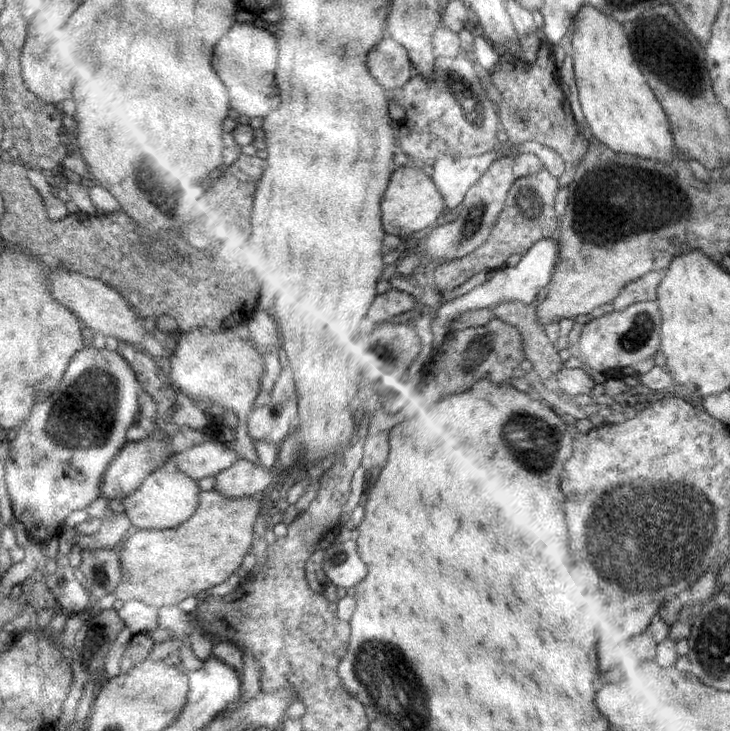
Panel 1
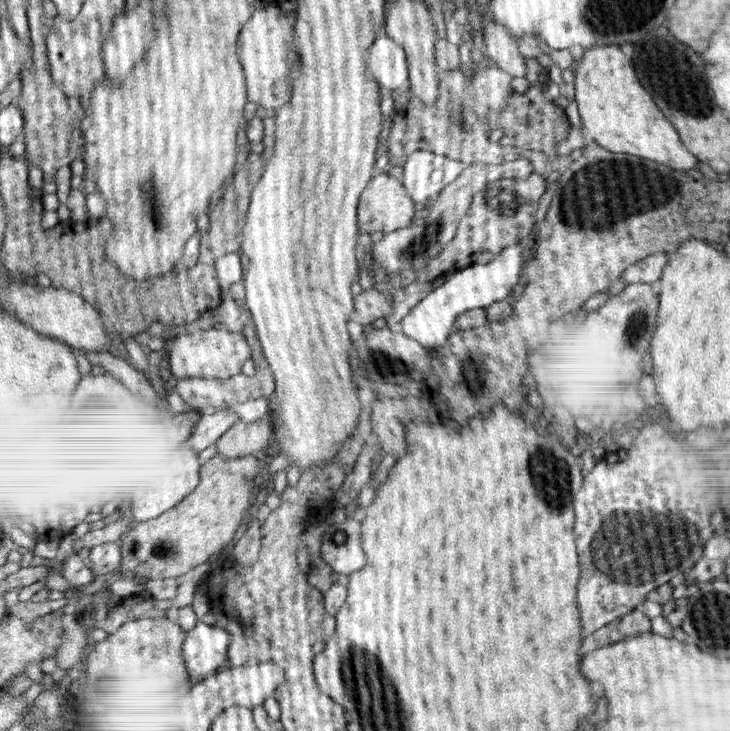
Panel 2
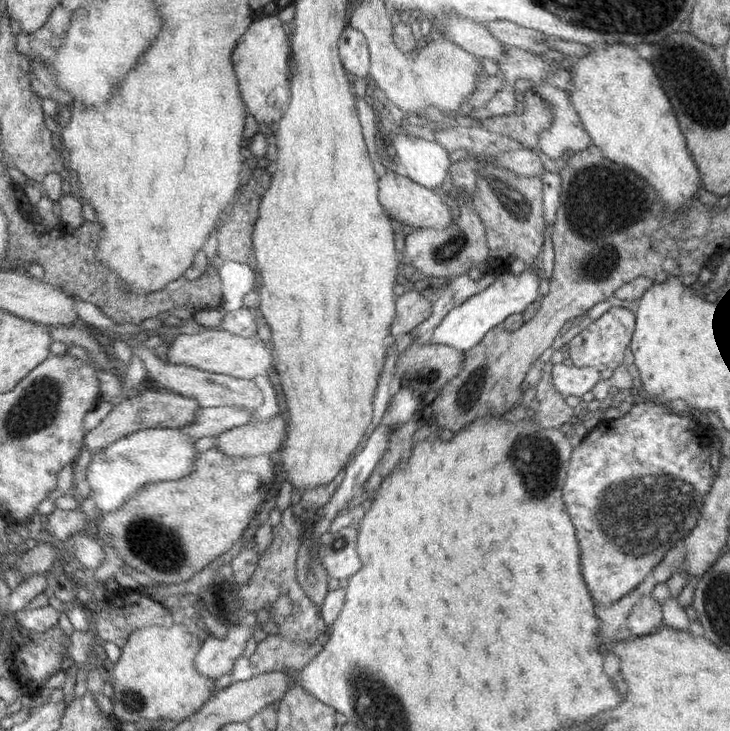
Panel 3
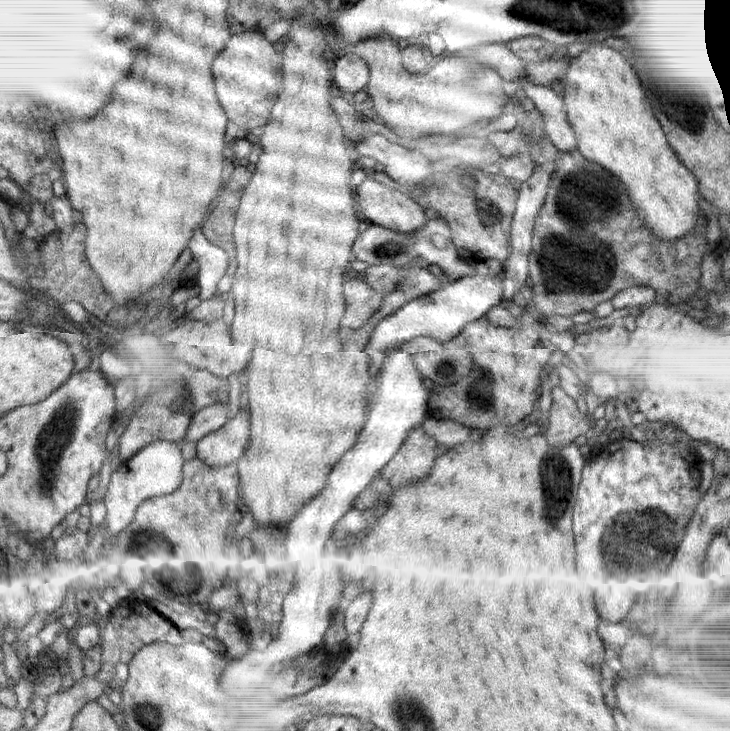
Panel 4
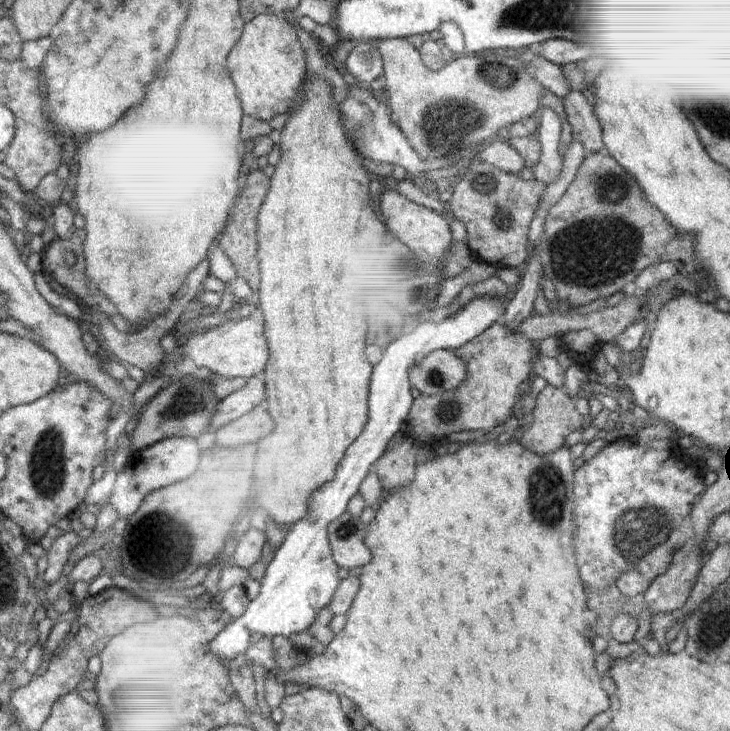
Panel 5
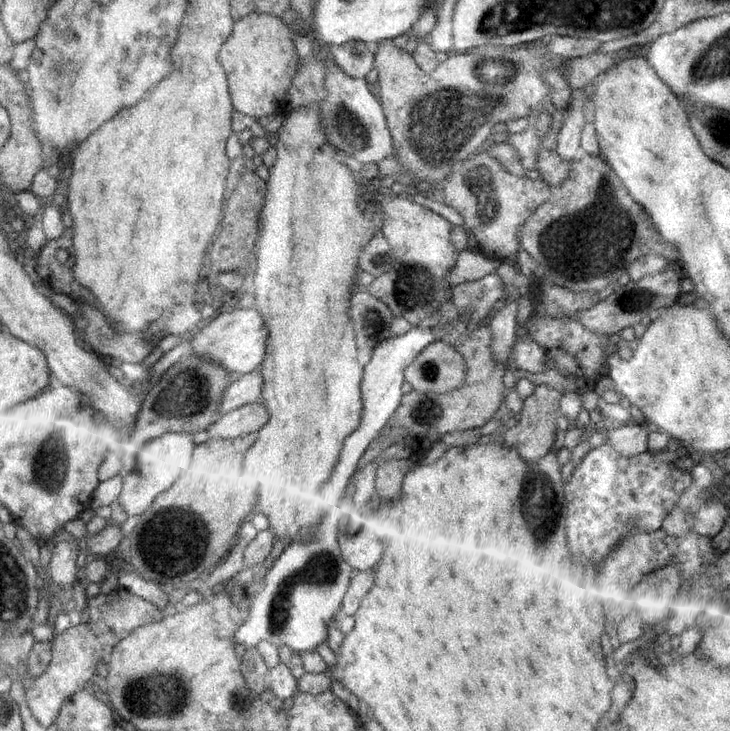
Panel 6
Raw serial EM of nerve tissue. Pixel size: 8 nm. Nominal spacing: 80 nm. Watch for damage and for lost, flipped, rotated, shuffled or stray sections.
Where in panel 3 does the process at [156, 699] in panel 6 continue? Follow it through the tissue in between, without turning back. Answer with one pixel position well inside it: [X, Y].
[159, 676]

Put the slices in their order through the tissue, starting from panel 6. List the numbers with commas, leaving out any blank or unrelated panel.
6, 5, 4, 3, 2, 1

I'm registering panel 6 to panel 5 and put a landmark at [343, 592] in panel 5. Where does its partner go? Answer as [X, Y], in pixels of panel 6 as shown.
[351, 594]

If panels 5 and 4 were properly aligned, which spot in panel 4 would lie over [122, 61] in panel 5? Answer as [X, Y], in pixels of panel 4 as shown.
[96, 61]

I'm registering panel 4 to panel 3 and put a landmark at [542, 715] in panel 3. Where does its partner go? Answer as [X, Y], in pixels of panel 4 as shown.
[550, 729]

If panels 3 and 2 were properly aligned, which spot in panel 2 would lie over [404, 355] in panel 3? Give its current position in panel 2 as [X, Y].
[374, 345]

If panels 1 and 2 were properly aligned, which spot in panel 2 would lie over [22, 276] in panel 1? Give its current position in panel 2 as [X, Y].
[12, 295]

